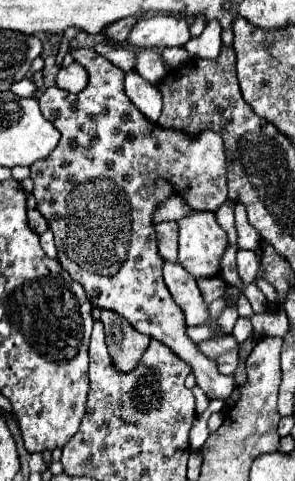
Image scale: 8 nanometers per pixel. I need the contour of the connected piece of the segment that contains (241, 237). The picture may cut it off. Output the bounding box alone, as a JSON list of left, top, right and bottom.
[236,204,260,250]

